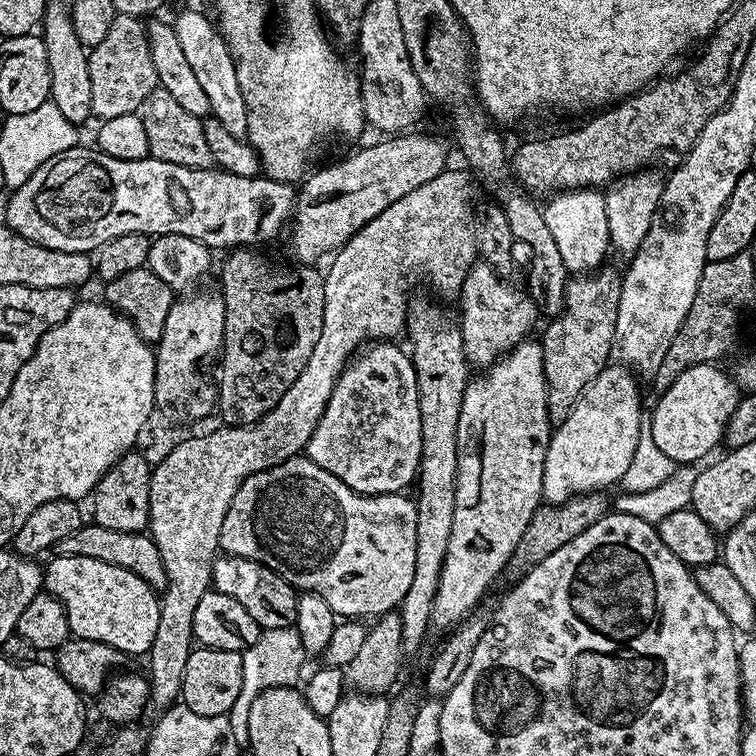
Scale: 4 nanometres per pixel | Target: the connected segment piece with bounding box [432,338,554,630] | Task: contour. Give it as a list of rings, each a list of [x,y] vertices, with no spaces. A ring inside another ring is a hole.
[[[529,338],[517,344],[507,356],[500,357],[491,368],[487,369],[480,377],[469,379],[466,386],[466,394],[462,398],[462,414],[458,418],[458,474],[456,475],[456,489],[454,490],[454,526],[450,529],[450,546],[446,550],[446,562],[442,566],[442,574],[438,578],[438,594],[434,598],[434,610],[432,611],[432,624],[435,627],[451,629],[459,625],[473,611],[472,608],[484,596],[484,591],[496,580],[496,575],[503,568],[509,567],[512,559],[512,551],[518,546],[526,526],[532,521],[532,515],[541,507],[544,491],[542,490],[542,478],[544,477],[544,463],[546,462],[546,450],[554,431],[554,425],[548,418],[548,387],[546,386],[546,374],[544,373],[544,346],[543,343]]]

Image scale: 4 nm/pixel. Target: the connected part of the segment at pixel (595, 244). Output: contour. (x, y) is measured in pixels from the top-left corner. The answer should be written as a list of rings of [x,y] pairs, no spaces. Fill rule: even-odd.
[[[590,187],[565,190],[549,200],[552,201],[548,205],[545,203],[542,208],[546,226],[550,226],[554,242],[558,242],[558,251],[562,253],[562,262],[566,262],[569,273],[584,274],[599,269],[610,253],[604,192]]]

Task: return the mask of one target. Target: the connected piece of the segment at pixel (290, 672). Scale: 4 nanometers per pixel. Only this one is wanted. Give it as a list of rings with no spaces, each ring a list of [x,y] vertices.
[[[270,628],[261,631],[258,641],[254,646],[241,653],[242,662],[242,687],[238,693],[237,701],[234,702],[228,711],[228,720],[230,728],[236,742],[241,748],[247,747],[249,742],[249,718],[250,709],[254,704],[254,699],[266,689],[293,687],[304,666],[308,660],[305,648],[302,646],[301,636],[295,630],[290,628]]]

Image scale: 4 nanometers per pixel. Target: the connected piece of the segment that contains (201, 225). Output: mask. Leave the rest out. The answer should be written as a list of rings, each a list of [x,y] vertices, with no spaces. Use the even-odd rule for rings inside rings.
[[[77,146],[68,152],[63,152],[60,156],[55,156],[46,162],[42,162],[42,166],[38,166],[38,170],[34,170],[34,174],[30,174],[30,178],[26,178],[23,186],[15,189],[9,195],[12,197],[8,200],[8,209],[5,210],[2,220],[3,223],[7,224],[9,228],[14,229],[22,238],[26,238],[38,246],[46,246],[50,250],[62,250],[63,252],[87,252],[92,254],[106,242],[110,242],[119,236],[130,234],[131,232],[138,232],[141,236],[149,238],[165,236],[166,234],[182,234],[186,238],[201,240],[210,250],[224,247],[224,249],[231,250],[241,246],[264,246],[260,244],[274,239],[283,230],[284,223],[286,223],[286,228],[290,217],[293,215],[296,206],[296,194],[297,189],[289,181],[270,180],[263,174],[259,176],[239,176],[238,174],[219,171],[215,167],[187,168],[186,166],[174,166],[174,162],[162,162],[161,160],[153,160],[151,158],[143,160],[119,160],[118,158],[110,158],[110,154],[101,152],[95,146],[89,146],[89,148]]]

